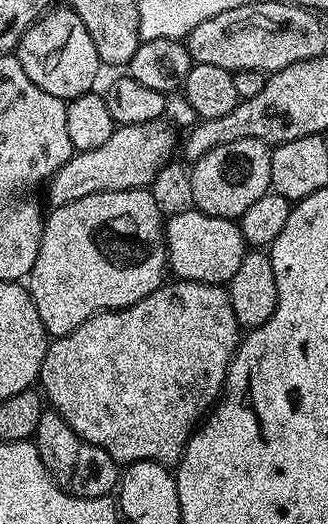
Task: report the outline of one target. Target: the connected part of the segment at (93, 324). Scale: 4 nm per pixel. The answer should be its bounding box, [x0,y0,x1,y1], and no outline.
[38,280,242,468]

